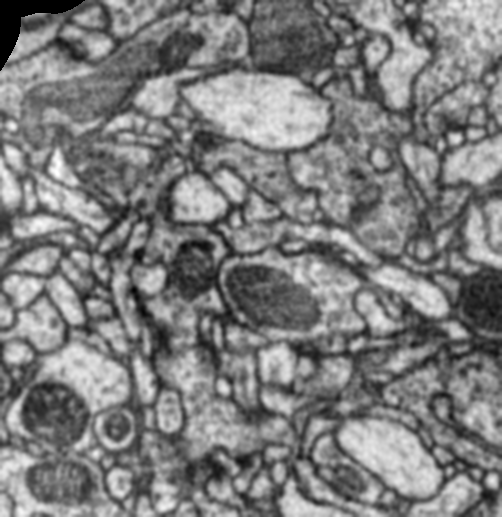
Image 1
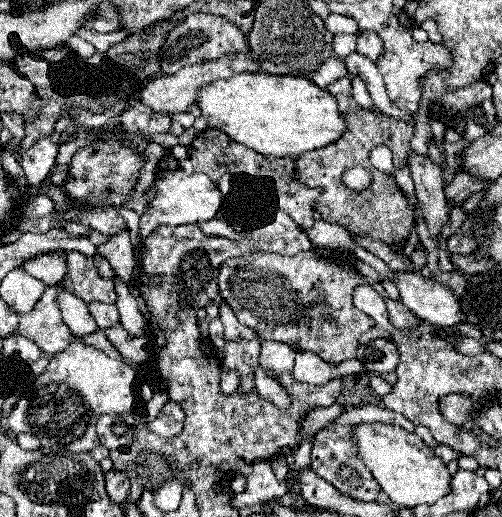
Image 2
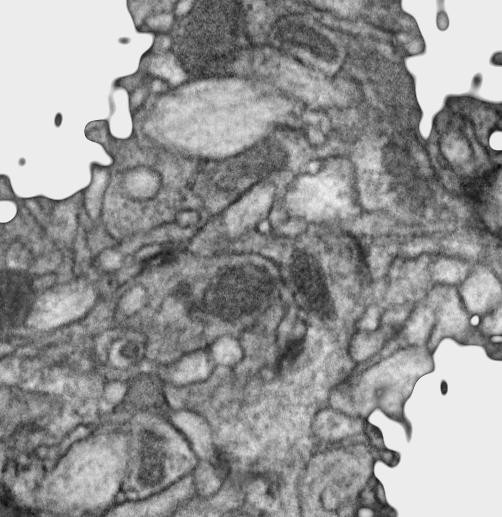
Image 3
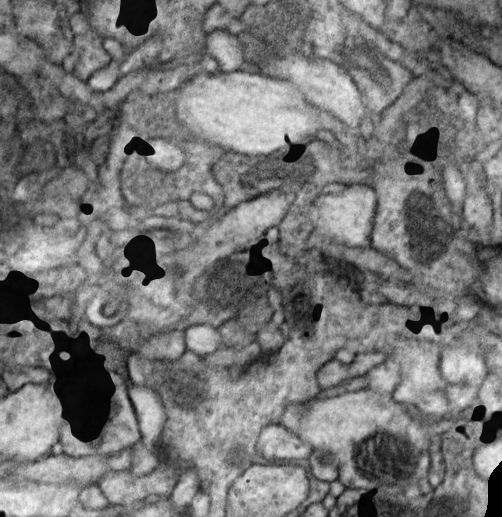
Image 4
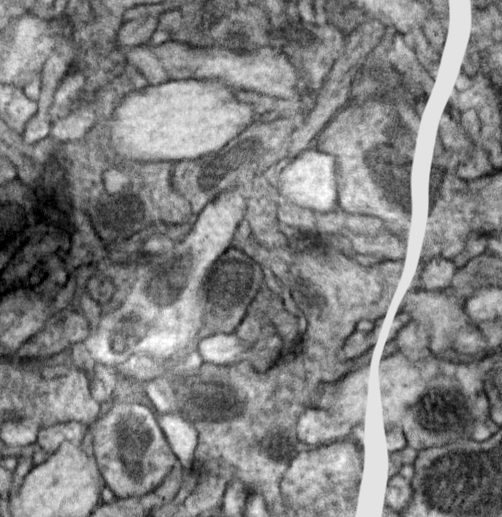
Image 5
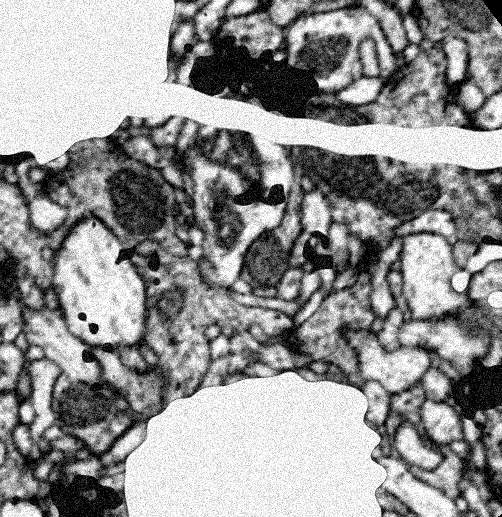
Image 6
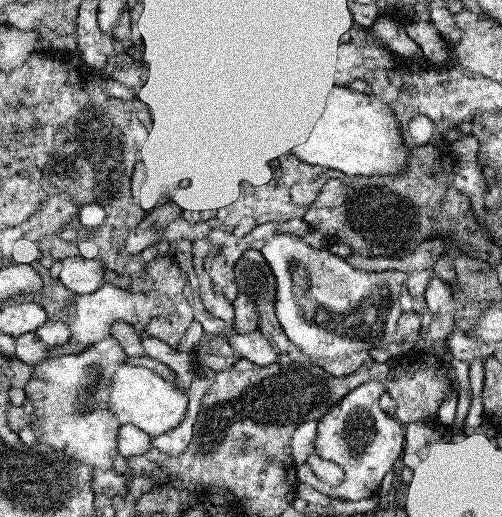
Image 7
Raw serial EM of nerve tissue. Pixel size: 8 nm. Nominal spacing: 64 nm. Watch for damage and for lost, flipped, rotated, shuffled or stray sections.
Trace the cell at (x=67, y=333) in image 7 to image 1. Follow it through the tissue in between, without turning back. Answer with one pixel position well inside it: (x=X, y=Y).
(x=16, y=353)

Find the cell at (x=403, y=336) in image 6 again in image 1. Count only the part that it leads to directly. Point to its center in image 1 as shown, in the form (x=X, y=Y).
(x=58, y=288)

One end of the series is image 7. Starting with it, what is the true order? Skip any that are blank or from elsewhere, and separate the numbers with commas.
7, 6, 5, 4, 3, 2, 1

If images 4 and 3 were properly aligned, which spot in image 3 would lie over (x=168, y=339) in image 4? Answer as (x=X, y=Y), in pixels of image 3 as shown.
(x=195, y=359)

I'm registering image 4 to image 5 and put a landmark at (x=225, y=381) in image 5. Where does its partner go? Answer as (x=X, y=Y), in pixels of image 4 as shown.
(x=201, y=374)

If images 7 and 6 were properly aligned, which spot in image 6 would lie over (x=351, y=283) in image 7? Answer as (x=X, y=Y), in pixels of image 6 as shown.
(x=207, y=186)

